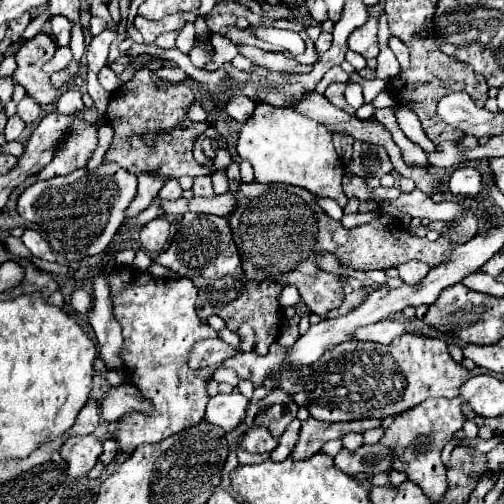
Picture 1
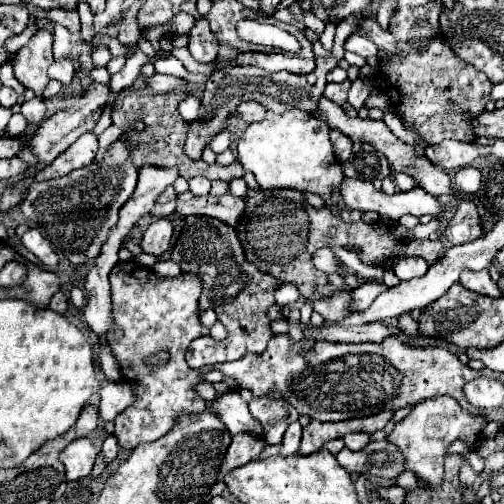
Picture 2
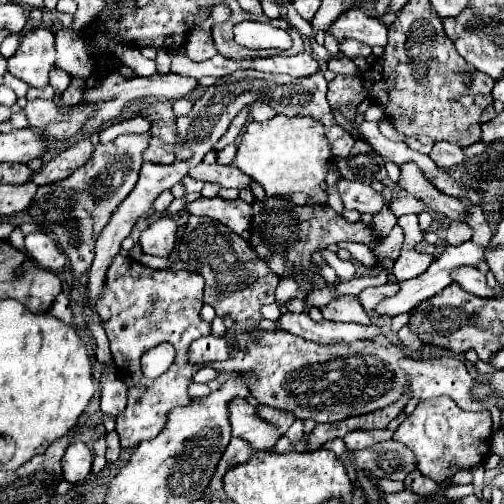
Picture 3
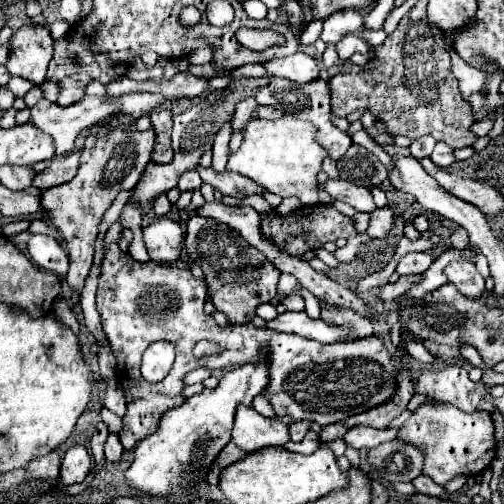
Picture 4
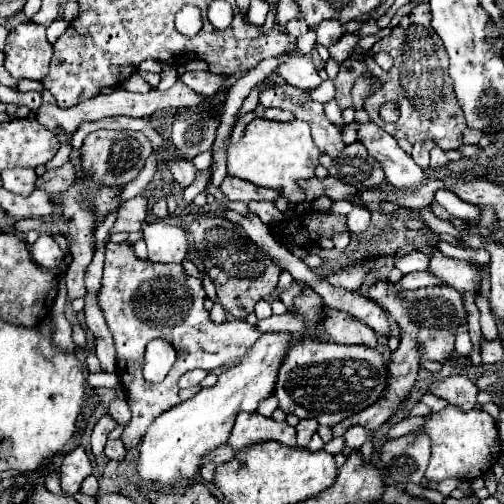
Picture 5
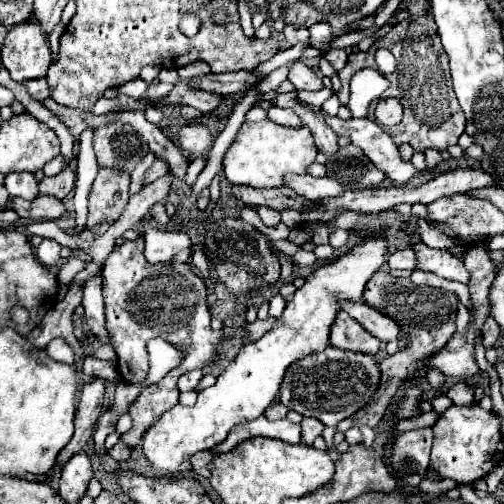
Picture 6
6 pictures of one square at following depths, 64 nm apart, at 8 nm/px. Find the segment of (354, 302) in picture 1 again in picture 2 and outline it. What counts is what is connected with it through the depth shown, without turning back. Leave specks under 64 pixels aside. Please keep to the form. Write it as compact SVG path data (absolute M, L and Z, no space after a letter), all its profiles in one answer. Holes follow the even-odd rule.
M364 282L362 286L358 286L356 290L350 292L350 298L352 298L350 310L352 310L352 312L356 312L356 310L366 310L382 290L386 290L386 284Z

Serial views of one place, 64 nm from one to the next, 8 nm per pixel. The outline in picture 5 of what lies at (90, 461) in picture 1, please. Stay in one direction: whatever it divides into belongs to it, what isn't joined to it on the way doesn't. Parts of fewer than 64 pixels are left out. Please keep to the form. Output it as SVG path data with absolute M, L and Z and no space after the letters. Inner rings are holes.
M84 446L72 448L60 466L60 480L62 480L62 490L72 496L78 492L82 480L92 472L92 462L84 450Z

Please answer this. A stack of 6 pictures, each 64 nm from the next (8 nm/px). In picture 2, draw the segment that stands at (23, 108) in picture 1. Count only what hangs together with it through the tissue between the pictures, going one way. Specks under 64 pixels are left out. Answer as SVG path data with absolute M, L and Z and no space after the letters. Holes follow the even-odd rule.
M32 98L32 100L26 100L22 106L20 106L20 112L24 114L24 118L28 120L28 124L42 124L42 120L46 118L46 108L44 108L44 102L38 100L38 98Z

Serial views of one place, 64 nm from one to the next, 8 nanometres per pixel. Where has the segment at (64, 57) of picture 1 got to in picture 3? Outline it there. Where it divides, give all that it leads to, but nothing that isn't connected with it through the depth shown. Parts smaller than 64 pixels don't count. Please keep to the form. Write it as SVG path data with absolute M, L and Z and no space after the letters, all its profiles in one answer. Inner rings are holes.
M52 68L50 84L56 88L56 96L60 96L60 94L66 90L66 86L70 84L70 80L72 80L72 76L70 76L66 70L62 70L62 68Z

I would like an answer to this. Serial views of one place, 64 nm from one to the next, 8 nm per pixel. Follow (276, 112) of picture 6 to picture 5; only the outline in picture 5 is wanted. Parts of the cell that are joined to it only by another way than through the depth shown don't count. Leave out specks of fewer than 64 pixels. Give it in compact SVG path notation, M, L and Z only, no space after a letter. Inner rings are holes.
M264 108L262 110L262 118L266 120L292 120L292 112L286 112L286 110L278 110L278 108Z

